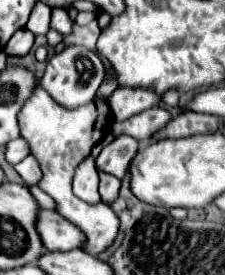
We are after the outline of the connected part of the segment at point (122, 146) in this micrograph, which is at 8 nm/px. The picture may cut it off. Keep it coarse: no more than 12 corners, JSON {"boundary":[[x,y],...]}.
{"boundary":[[118,135],[96,157],[96,169],[124,179],[140,149],[134,137]]}

